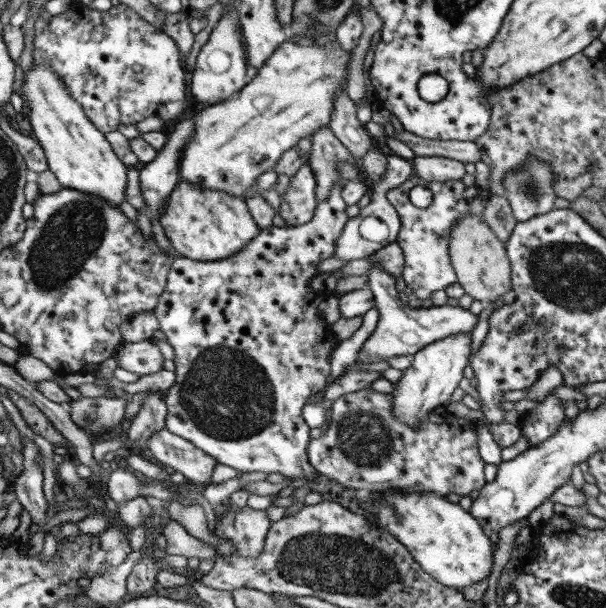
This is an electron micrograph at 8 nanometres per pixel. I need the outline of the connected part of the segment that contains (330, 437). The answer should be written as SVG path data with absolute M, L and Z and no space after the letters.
M361 389L355 393L349 393L336 400L333 407L330 409L330 425L327 432L317 439L312 439L308 451L311 463L323 475L323 478L331 479L340 485L349 485L353 489L371 489L371 491L381 492L385 489L400 488L405 489L405 492L422 492L422 493L435 493L439 496L446 497L449 493L455 493L458 496L475 496L476 490L481 490L485 487L485 469L486 461L481 457L479 449L479 433L477 433L477 425L475 420L468 420L461 417L452 415L451 413L444 414L444 421L442 423L435 423L427 421L421 427L413 429L409 425L405 425L401 419L397 419L393 415L393 395L378 393L371 389Z

